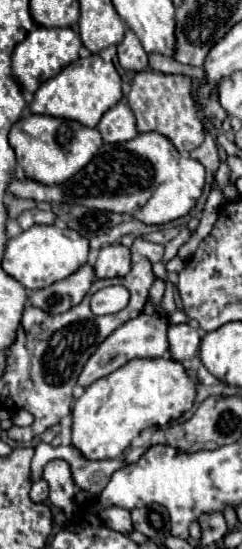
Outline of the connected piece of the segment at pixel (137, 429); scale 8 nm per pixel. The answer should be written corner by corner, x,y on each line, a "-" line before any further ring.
133,359
95,381
73,405
71,445
85,459
115,459
151,425
167,425
191,409
197,381
173,359

